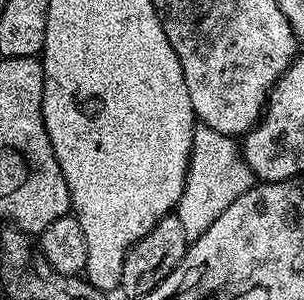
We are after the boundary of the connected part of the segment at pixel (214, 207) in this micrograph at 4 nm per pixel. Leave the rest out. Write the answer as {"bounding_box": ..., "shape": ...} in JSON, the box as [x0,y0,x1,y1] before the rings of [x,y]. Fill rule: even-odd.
{"bounding_box":[175,127,255,239],"shape":[[[210,127],[193,128],[193,148],[189,158],[189,173],[185,178],[185,188],[177,202],[175,213],[183,224],[187,237],[198,239],[222,215],[223,209],[231,206],[235,197],[243,197],[255,185],[253,170],[247,165],[245,152],[232,135],[215,133]]]}

